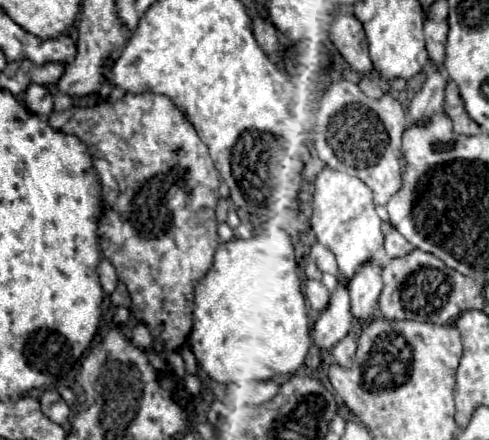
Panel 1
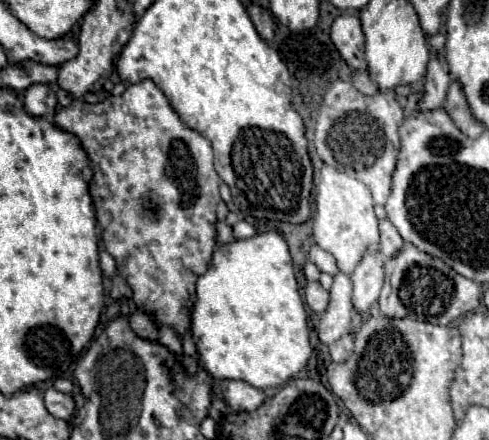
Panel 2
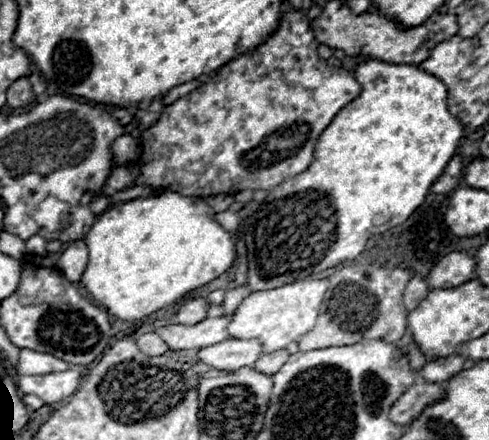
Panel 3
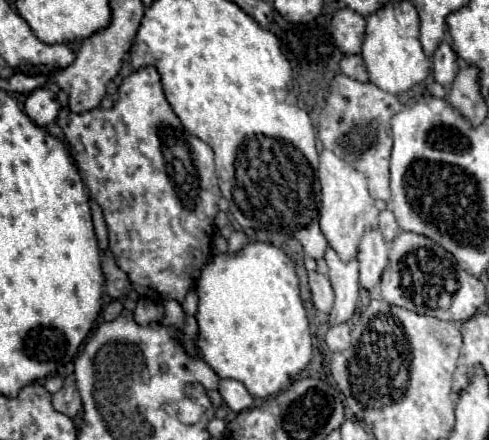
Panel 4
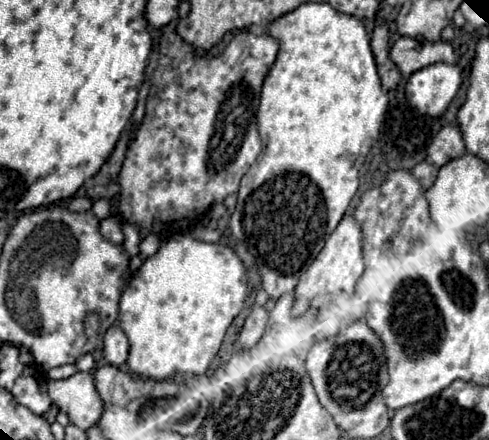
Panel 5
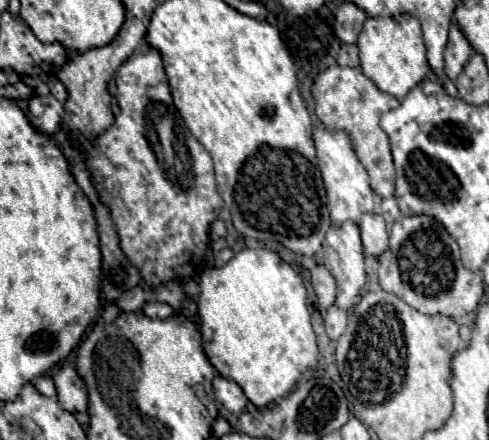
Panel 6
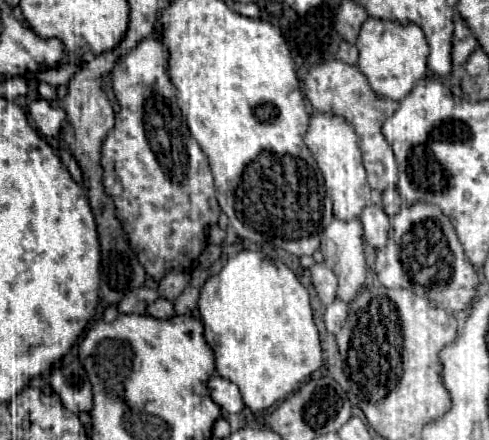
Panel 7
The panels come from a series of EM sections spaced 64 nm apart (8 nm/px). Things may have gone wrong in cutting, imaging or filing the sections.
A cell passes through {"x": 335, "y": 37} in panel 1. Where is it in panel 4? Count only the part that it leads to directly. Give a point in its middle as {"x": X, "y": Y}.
{"x": 348, "y": 26}

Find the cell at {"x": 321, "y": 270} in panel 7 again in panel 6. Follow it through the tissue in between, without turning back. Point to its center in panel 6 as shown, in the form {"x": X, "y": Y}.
{"x": 323, "y": 282}

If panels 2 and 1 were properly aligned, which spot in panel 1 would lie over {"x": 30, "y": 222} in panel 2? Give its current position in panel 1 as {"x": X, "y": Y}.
{"x": 29, "y": 226}

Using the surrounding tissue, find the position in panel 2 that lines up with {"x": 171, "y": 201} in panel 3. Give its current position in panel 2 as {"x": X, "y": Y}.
{"x": 206, "y": 286}

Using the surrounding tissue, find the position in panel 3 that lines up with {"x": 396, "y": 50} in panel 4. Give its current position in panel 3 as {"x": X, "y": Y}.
{"x": 449, "y": 321}

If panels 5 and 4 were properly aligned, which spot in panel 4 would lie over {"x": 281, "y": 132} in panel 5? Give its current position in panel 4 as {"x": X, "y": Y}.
{"x": 215, "y": 124}

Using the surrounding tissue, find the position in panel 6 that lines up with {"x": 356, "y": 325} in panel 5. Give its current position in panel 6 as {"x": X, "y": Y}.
{"x": 397, "y": 231}

